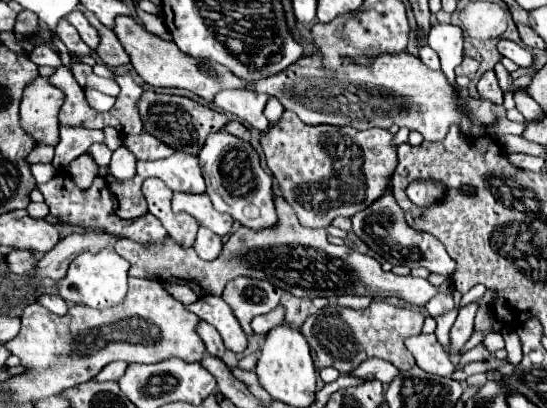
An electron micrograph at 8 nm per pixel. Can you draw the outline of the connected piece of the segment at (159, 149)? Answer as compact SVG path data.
M141 132L137 136L125 136L123 144L133 152L137 160L159 160L173 154L173 150L169 150L163 142L157 142L147 132Z

